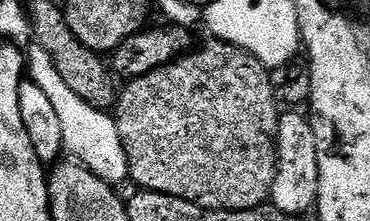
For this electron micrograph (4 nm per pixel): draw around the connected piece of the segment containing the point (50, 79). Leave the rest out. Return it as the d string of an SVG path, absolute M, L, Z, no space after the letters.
M32 45L25 54L25 70L29 75L29 80L45 92L45 96L53 104L53 109L57 111L57 116L61 119L61 136L63 137L64 151L74 161L83 166L87 166L101 180L112 184L127 182L129 175L127 172L127 157L125 148L121 144L121 136L117 132L117 124L110 113L93 108L77 96L77 92L72 92L65 85L65 79L57 73L57 68L53 65L53 60L49 57L49 52L45 48Z

